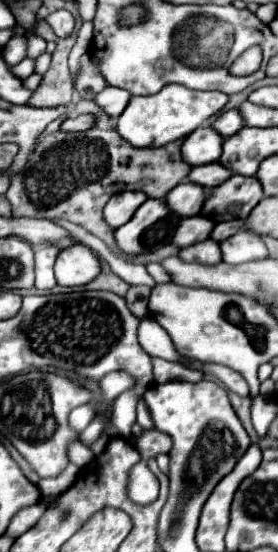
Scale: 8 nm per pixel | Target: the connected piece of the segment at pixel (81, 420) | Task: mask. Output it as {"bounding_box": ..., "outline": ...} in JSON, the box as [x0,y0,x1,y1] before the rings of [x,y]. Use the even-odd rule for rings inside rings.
{"bounding_box":[69,404,95,432],"outline":[[[83,404],[83,406],[77,406],[77,408],[71,410],[69,424],[71,424],[73,430],[83,432],[89,426],[89,422],[93,420],[93,416],[95,416],[95,406],[93,404]]]}

